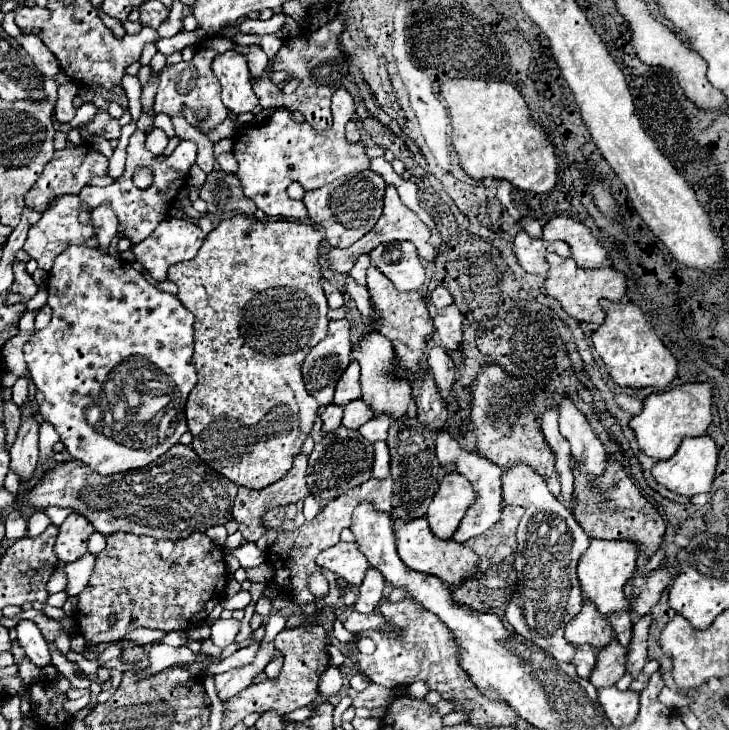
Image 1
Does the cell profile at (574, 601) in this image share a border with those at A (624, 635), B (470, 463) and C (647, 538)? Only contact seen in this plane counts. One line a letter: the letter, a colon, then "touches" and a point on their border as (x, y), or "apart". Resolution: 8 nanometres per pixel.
A: apart
B: touches (501, 487)
C: touches (579, 525)

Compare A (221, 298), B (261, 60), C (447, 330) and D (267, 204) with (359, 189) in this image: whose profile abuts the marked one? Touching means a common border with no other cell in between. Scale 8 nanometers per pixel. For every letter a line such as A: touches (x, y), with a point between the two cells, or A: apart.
A: touches (318, 227)
B: apart
C: apart
D: touches (337, 179)

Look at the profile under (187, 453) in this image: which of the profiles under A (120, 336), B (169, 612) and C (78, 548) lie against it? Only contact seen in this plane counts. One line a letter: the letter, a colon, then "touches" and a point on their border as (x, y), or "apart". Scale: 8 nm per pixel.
A: touches (123, 471)
B: touches (155, 538)
C: touches (87, 519)

